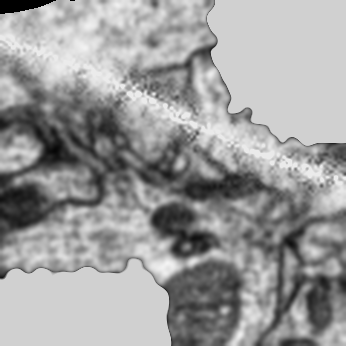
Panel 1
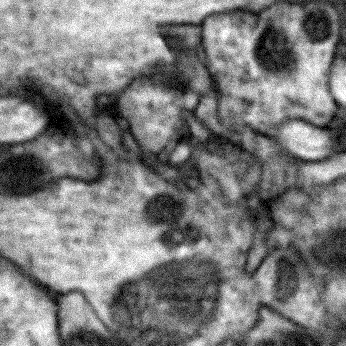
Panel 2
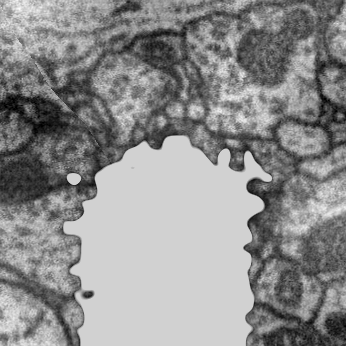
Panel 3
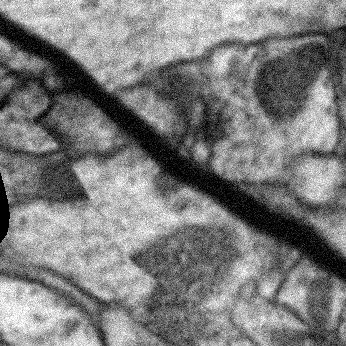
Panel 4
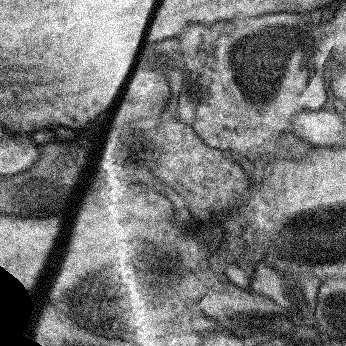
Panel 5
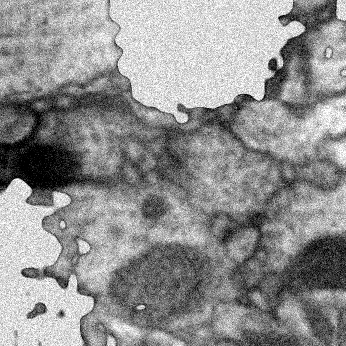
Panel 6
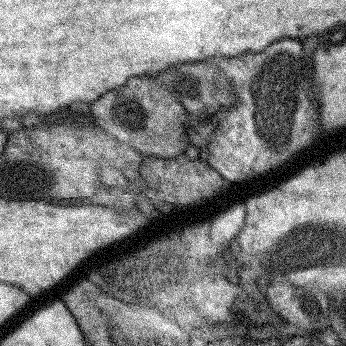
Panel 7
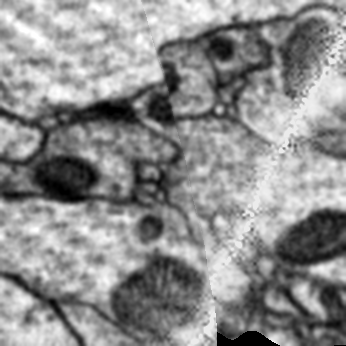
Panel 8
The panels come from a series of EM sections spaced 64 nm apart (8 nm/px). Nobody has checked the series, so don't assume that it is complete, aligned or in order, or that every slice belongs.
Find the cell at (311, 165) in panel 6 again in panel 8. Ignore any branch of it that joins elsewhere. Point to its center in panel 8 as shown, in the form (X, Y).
(340, 145)

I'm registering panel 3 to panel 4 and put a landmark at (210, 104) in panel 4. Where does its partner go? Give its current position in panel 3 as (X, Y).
(201, 66)

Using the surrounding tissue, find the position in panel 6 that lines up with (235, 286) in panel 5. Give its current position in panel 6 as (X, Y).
(258, 310)

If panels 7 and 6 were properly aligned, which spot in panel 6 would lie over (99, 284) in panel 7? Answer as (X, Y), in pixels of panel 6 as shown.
(111, 307)

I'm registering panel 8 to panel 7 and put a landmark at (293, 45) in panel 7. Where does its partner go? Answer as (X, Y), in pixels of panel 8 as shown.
(329, 13)

